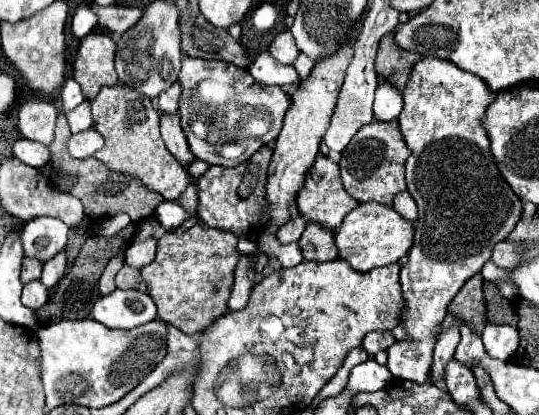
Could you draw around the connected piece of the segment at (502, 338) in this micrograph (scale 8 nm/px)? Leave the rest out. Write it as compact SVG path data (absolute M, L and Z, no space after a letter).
M486 325L484 335L482 335L486 353L490 353L492 359L500 359L500 361L508 361L514 351L518 349L518 331L516 327L510 325Z

